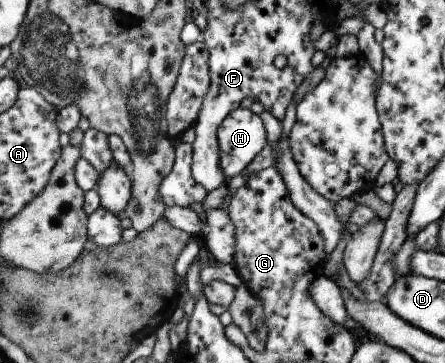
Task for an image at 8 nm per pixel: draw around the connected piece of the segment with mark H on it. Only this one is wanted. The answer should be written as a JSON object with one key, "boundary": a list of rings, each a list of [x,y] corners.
{"boundary":[[[239,107],[224,119],[219,129],[219,142],[220,163],[230,180],[242,173],[266,145],[266,131],[258,115]]]}

